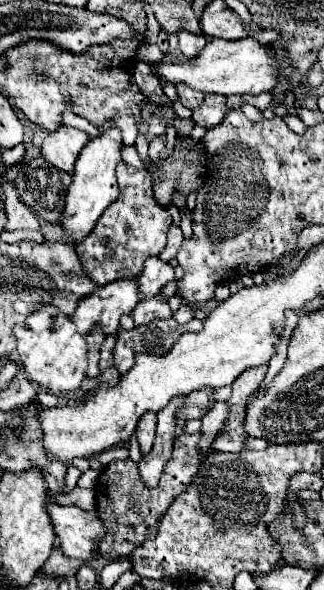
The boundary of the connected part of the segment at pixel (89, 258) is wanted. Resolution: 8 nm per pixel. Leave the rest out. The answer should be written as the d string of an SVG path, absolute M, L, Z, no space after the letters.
M121 162L117 166L117 182L121 190L119 198L109 206L109 210L101 214L91 234L75 244L85 272L99 286L121 278L139 276L143 270L143 262L151 256L157 256L165 248L167 232L173 222L169 212L153 200L151 178L145 170L135 170L133 166Z

